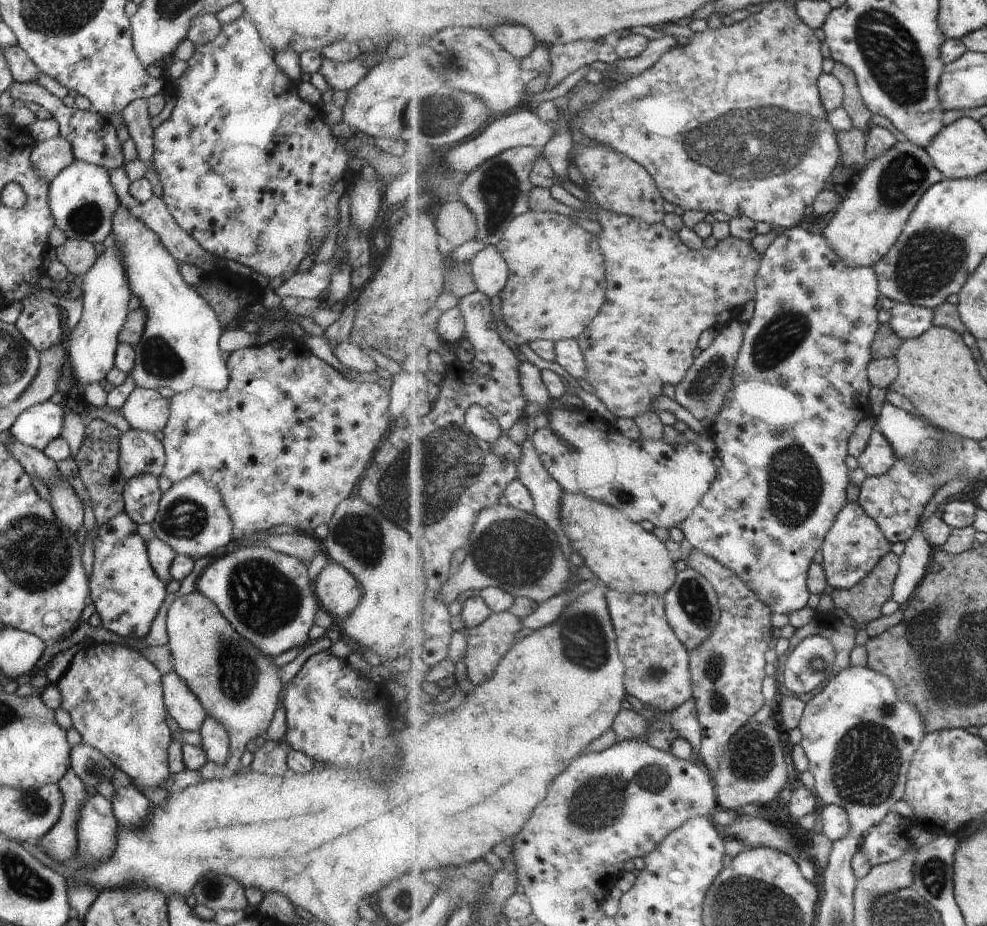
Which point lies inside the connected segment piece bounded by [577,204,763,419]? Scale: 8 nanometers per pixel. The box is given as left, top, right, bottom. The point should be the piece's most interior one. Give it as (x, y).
(661, 295)

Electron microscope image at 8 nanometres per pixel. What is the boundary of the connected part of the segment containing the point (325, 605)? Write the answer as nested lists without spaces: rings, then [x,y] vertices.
[[[330,561],[316,576],[313,590],[319,607],[343,619],[355,608],[362,593],[357,579],[341,565]]]

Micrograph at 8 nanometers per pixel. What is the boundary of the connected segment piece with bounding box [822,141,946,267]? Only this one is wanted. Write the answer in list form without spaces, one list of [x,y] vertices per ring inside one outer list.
[[[909,141],[897,143],[892,149],[889,149],[864,168],[860,180],[856,182],[849,194],[845,195],[845,200],[833,214],[822,235],[826,238],[829,246],[850,267],[874,267],[887,256],[887,253],[900,240],[908,220],[925,193],[928,192],[931,186],[945,179],[945,175],[934,165],[925,148]]]

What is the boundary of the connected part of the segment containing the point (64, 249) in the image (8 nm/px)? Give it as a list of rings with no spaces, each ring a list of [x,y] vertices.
[[[66,239],[63,244],[55,247],[54,251],[69,274],[81,276],[98,257],[93,245],[89,241]]]

